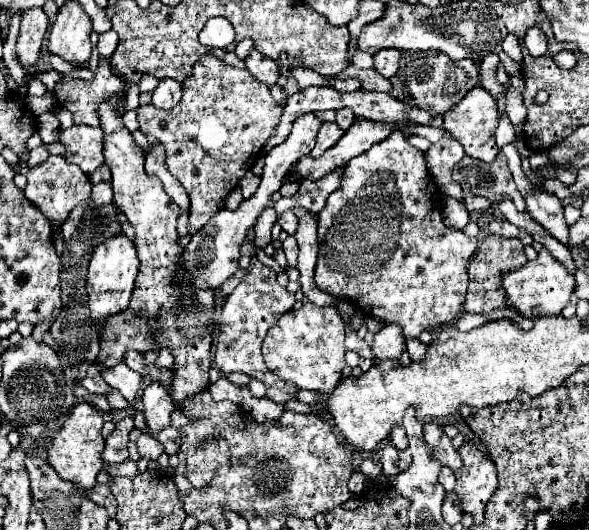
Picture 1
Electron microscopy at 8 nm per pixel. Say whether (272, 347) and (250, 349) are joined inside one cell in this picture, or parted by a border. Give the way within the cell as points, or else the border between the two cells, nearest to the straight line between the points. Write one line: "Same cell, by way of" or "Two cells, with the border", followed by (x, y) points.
Two cells, with the border (293, 310), (284, 313), (268, 331), (266, 338), (263, 340), (261, 352), (265, 364), (274, 375), (277, 375), (281, 380), (298, 385), (301, 390)

